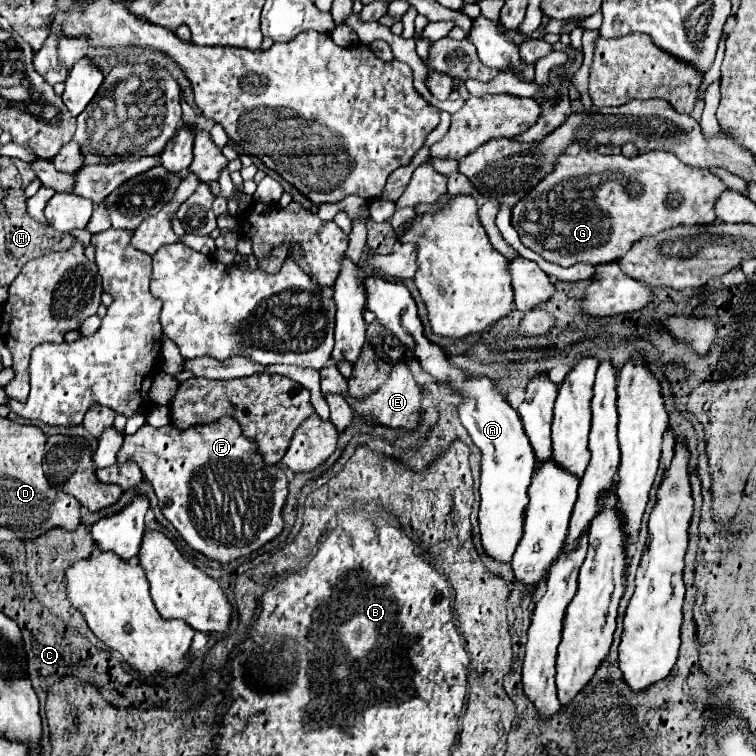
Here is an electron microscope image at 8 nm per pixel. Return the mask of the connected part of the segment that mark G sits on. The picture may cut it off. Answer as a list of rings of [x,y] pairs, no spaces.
[[[580,150],[576,156],[570,156],[570,154],[562,154],[556,164],[554,164],[554,170],[550,174],[546,174],[514,208],[512,208],[512,226],[516,228],[522,244],[526,248],[530,248],[532,252],[540,254],[544,260],[548,262],[554,262],[554,264],[560,264],[564,268],[568,266],[574,266],[578,262],[586,262],[586,264],[606,264],[606,262],[616,262],[620,260],[626,250],[640,238],[644,236],[652,236],[652,234],[658,234],[662,230],[668,230],[668,228],[674,228],[674,226],[682,226],[682,224],[712,224],[716,222],[716,212],[714,212],[714,204],[716,200],[720,198],[720,194],[724,190],[730,190],[718,176],[714,176],[710,170],[704,170],[704,168],[692,168],[692,166],[686,166],[682,160],[676,158],[676,154],[670,154],[670,152],[664,152],[664,150],[652,150],[652,152],[644,152],[644,154],[638,154],[634,158],[628,158],[624,154],[618,154],[618,156],[602,156],[598,152],[588,152],[588,150]]]

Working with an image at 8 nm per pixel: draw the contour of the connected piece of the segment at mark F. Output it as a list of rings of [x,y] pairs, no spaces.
[[[222,416],[220,420],[204,426],[192,426],[188,430],[176,428],[172,424],[164,428],[152,428],[150,424],[144,424],[136,434],[124,436],[124,444],[116,456],[116,464],[124,462],[136,462],[140,466],[144,478],[152,484],[158,496],[164,518],[178,530],[178,534],[188,542],[190,548],[210,560],[228,564],[242,556],[250,556],[264,544],[278,538],[284,528],[282,508],[288,498],[290,480],[278,466],[270,466],[264,462],[256,448],[256,442],[244,436],[240,424],[230,416]]]

